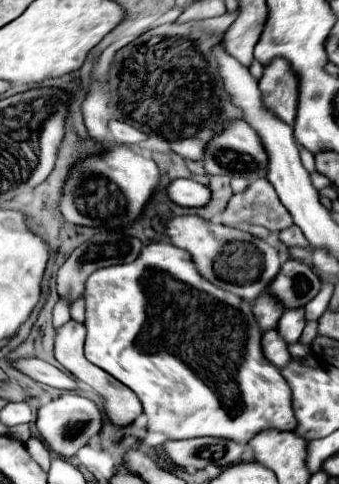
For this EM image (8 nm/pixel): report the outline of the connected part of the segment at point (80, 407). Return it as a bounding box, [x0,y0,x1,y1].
[37,395,101,457]

